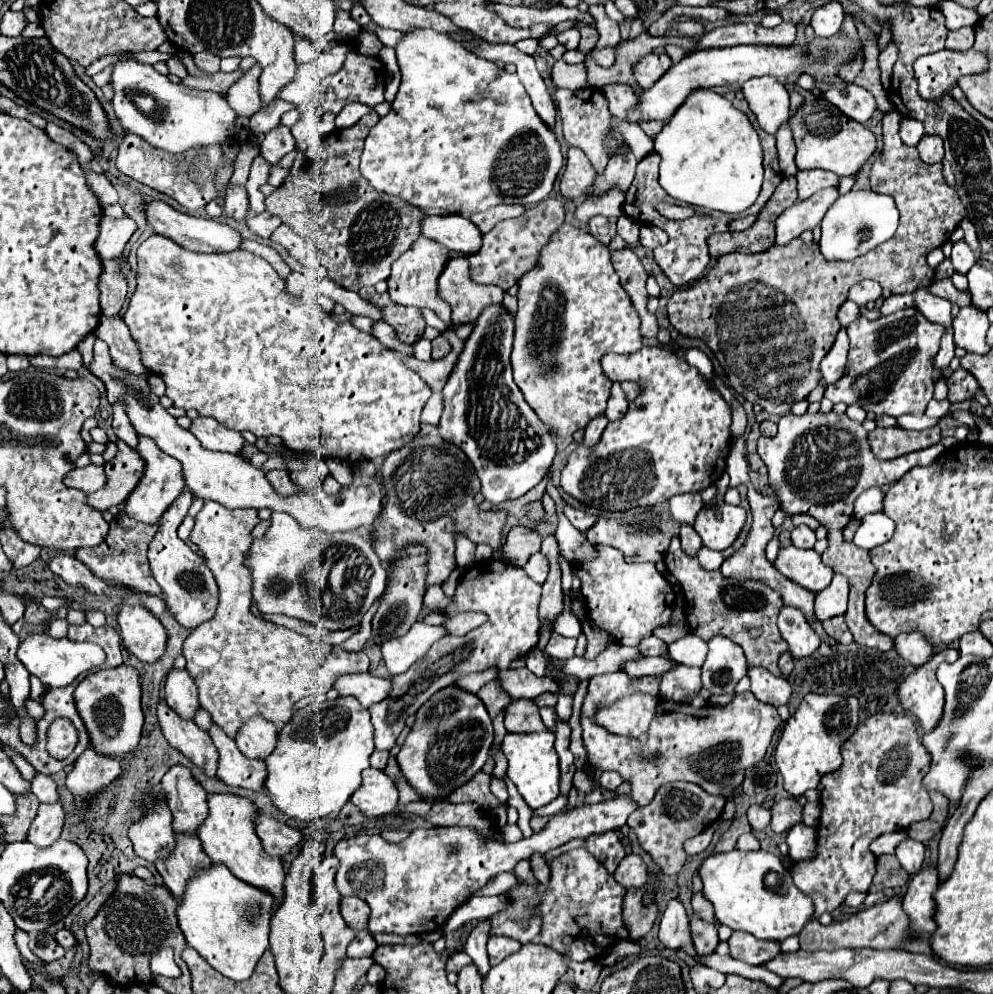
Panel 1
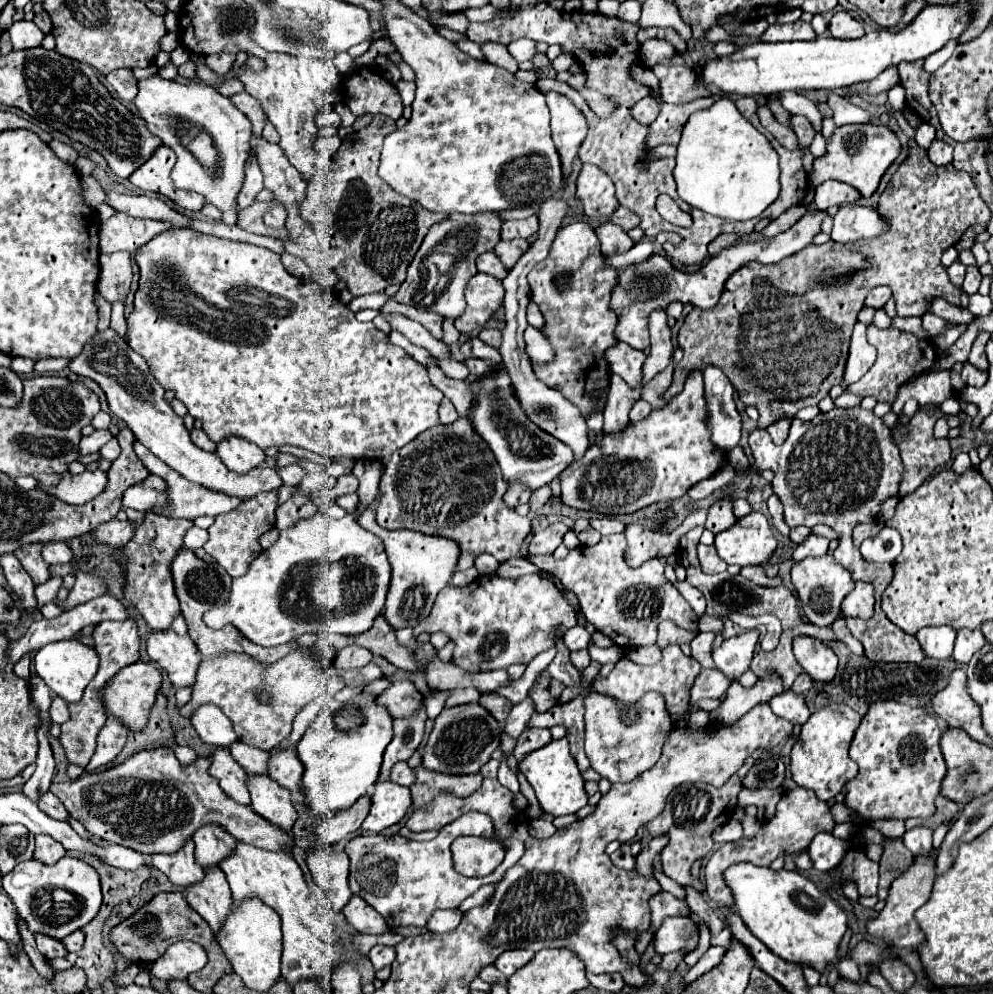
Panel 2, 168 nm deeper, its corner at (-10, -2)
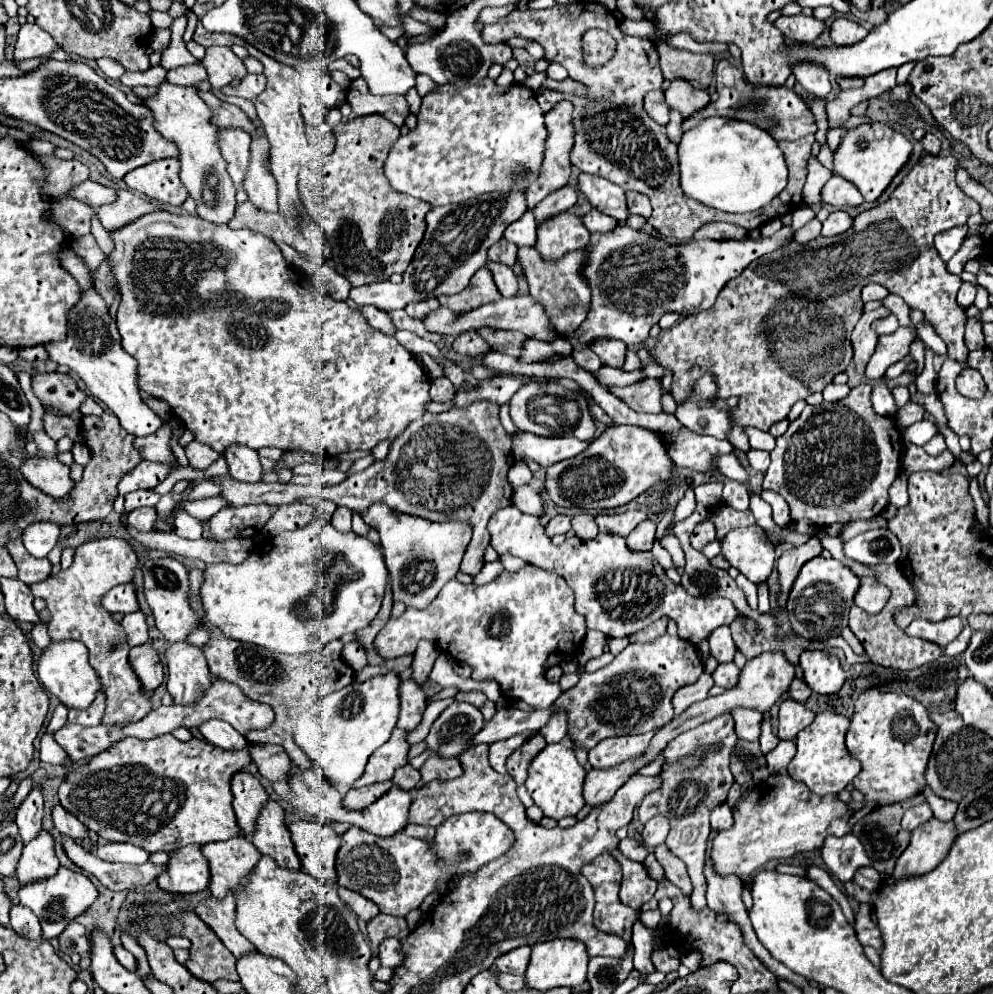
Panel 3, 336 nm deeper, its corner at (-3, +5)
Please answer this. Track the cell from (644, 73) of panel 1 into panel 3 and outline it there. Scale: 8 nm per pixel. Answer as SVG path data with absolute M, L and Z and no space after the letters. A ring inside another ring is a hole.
M674 80L666 90L666 102L672 110L680 112L682 118L690 118L710 104L710 94L706 90L692 88L686 80Z

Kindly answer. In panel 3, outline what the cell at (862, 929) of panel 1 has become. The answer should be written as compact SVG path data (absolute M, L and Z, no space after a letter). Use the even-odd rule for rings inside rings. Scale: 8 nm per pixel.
M930 818L926 824L920 824L920 828L912 832L910 846L896 862L894 876L900 878L904 874L928 874L948 856L956 838L958 832L952 820L942 822Z

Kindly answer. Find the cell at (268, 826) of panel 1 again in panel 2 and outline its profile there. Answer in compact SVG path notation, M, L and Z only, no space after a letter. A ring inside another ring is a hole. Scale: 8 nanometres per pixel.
M163 747L141 751L105 773L85 773L69 783L51 783L49 791L63 801L65 809L81 821L93 837L139 853L153 855L177 851L203 823L219 823L233 837L249 845L267 851L285 851L289 847L287 843L293 841L293 835L281 831L281 827L269 823L251 807L239 805L225 795L207 769L209 759L197 757L193 767L185 769L179 765L173 749Z

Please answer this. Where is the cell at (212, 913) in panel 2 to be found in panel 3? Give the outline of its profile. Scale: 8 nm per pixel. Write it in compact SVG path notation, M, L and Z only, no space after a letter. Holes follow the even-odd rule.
M210 896L196 906L196 914L200 916L200 920L204 920L216 932L216 936L228 946L228 950L236 958L242 958L248 952L256 952L256 946L252 942L248 942L236 930L236 924L234 924L236 900L234 900L234 896L226 896L224 900L216 900Z

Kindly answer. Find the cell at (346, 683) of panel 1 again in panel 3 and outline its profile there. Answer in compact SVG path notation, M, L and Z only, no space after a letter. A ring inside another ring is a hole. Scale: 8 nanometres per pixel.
M404 680L400 684L400 718L398 726L412 732L422 720L426 710L426 694L414 680Z

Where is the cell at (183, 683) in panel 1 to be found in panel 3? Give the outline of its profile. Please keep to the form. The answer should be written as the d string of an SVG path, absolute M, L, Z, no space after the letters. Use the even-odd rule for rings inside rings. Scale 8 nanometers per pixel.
M222 720L204 722L200 726L200 732L210 744L222 750L240 750L240 748L246 748L248 744L248 740L238 730L234 730L228 722L222 722Z

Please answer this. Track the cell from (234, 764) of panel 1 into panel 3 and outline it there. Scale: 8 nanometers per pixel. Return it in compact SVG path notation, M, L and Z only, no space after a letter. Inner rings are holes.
M270 800L264 814L260 814L258 828L250 840L264 856L274 858L280 868L302 870L300 858L290 840L290 832L284 824L284 810L274 800Z

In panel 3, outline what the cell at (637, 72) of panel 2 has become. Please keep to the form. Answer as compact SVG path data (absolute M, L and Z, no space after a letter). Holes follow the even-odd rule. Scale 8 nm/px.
M672 112L672 120L666 126L666 130L668 130L668 138L678 144L680 138L682 138L682 134L684 134L684 130L682 130L682 116L676 114L676 112Z

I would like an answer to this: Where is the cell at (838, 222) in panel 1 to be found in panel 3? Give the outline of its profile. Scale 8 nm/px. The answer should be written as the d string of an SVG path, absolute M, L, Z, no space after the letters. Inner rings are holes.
M838 210L838 212L832 212L824 222L822 222L822 236L836 236L836 234L842 234L846 232L850 226L852 226L852 218Z

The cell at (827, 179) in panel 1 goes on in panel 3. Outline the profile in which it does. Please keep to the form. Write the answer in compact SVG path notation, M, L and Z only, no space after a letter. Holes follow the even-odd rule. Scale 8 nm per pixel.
M832 176L822 188L822 202L836 208L846 208L864 204L864 198L852 182L844 180L842 176Z

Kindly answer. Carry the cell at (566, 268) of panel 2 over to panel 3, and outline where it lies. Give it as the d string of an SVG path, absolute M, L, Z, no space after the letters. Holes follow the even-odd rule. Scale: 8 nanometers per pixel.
M562 212L544 222L538 222L536 250L542 252L544 258L562 258L566 252L586 248L588 236L590 232L578 216Z

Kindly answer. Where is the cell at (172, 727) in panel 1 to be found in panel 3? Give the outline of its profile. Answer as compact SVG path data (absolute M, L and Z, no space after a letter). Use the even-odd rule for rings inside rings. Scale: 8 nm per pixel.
M238 772L232 778L232 794L234 794L234 812L238 818L238 828L242 836L252 836L256 830L256 820L268 804L268 792L260 784L258 778L254 778L248 772Z

